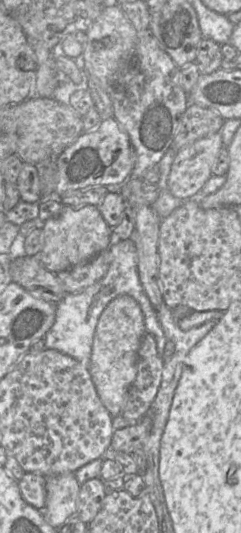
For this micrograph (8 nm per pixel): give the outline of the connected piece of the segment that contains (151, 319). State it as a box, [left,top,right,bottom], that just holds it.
[45,239,167,368]

